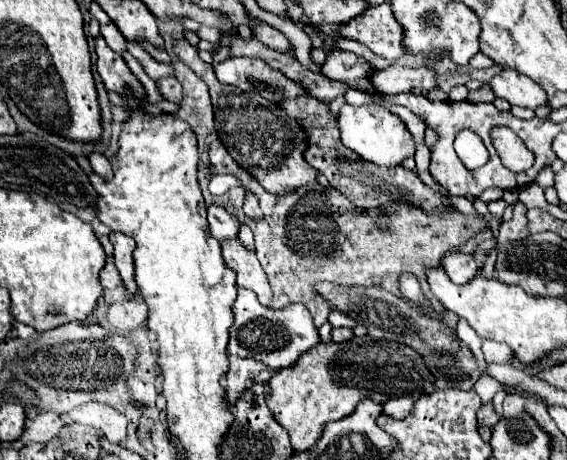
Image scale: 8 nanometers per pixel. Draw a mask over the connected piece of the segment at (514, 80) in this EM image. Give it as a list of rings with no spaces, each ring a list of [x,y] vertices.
[[[504,70],[502,74],[494,76],[490,80],[490,86],[498,98],[508,100],[512,106],[536,110],[538,106],[544,106],[548,102],[546,92],[538,84],[534,84],[534,80],[528,80],[528,76],[516,70]]]

